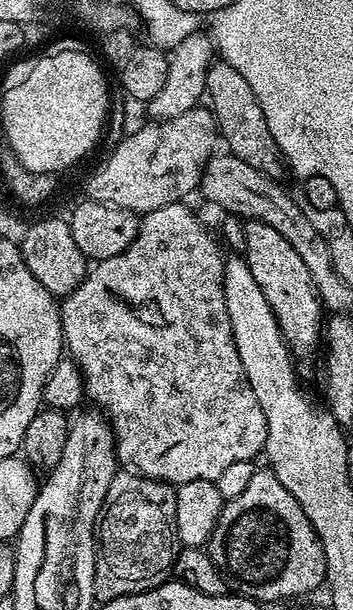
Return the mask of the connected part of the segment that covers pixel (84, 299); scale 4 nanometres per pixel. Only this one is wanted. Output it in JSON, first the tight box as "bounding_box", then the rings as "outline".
{"bounding_box":[60,202,267,486],"outline":[[[178,202],[176,204],[168,204],[159,210],[151,210],[144,213],[140,217],[141,230],[137,233],[135,242],[131,242],[131,246],[127,250],[123,250],[123,254],[115,254],[115,258],[107,258],[106,260],[96,261],[95,266],[90,267],[85,274],[85,280],[77,287],[70,296],[64,297],[60,301],[61,309],[61,334],[63,337],[64,347],[67,349],[68,355],[81,368],[81,374],[85,377],[85,395],[89,400],[93,399],[98,409],[107,417],[109,425],[113,428],[113,436],[117,439],[117,459],[126,469],[141,473],[142,476],[151,478],[152,480],[162,480],[164,484],[180,486],[185,483],[195,482],[197,479],[220,481],[220,476],[224,474],[228,468],[233,468],[236,464],[241,464],[244,460],[249,460],[252,456],[260,457],[265,451],[265,439],[267,438],[267,418],[263,418],[263,410],[259,406],[259,402],[255,399],[255,394],[251,390],[251,382],[247,382],[247,374],[243,374],[243,362],[239,362],[239,350],[235,350],[235,338],[231,334],[231,318],[227,318],[227,298],[223,294],[223,274],[225,273],[226,257],[220,256],[222,245],[219,243],[218,237],[213,237],[211,233],[205,229],[205,224],[188,208],[188,203]]]}

